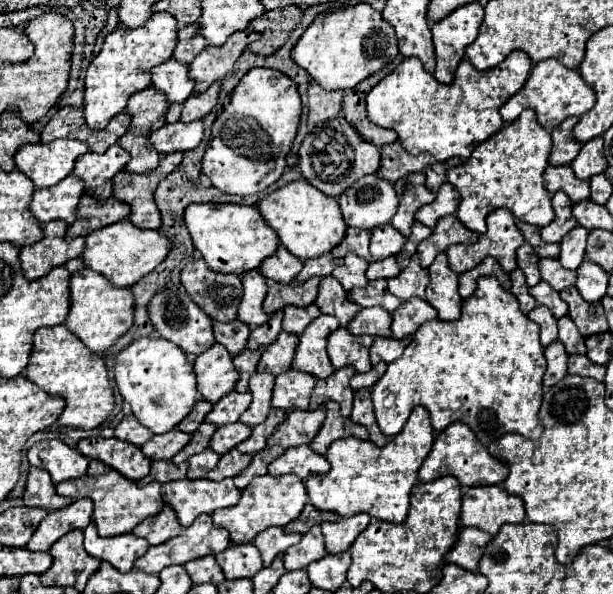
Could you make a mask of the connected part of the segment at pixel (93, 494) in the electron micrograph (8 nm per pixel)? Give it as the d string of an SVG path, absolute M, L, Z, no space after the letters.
M90 461L90 467L88 467L84 477L62 481L62 483L56 485L56 491L60 495L68 495L72 499L90 497L94 501L92 521L96 523L98 533L104 535L104 537L130 533L138 523L142 523L144 519L148 519L152 515L158 515L164 507L160 483L154 481L154 483L148 483L148 485L140 487L140 485L136 485L136 481L126 479L122 473L114 471L112 467L108 467L100 461Z

